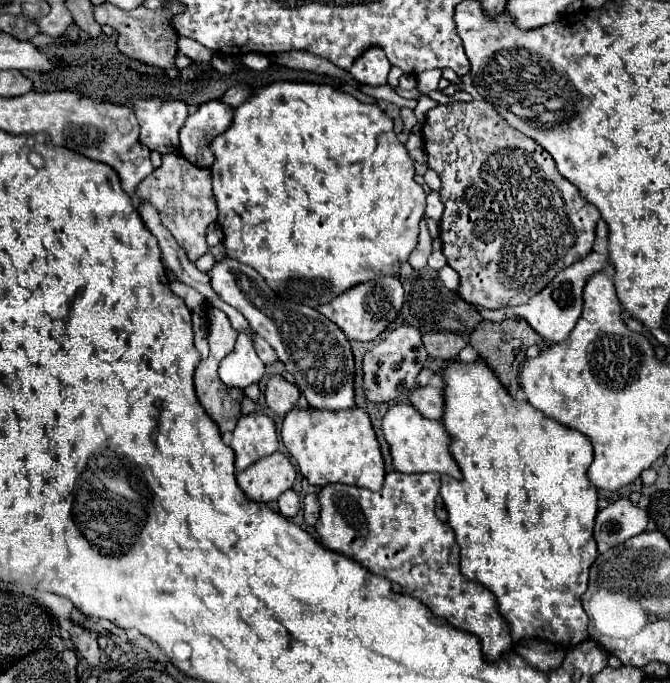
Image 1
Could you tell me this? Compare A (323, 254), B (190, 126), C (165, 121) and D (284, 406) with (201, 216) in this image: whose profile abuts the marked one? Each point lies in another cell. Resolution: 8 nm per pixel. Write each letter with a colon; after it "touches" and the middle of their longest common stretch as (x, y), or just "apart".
A: touches (213, 194)
B: touches (190, 161)
C: touches (170, 152)
D: apart

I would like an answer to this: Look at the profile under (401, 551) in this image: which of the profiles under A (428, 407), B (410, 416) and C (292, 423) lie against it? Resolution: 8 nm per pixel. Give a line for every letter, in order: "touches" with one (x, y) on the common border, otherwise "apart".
A: apart
B: touches (417, 473)
C: touches (357, 485)

